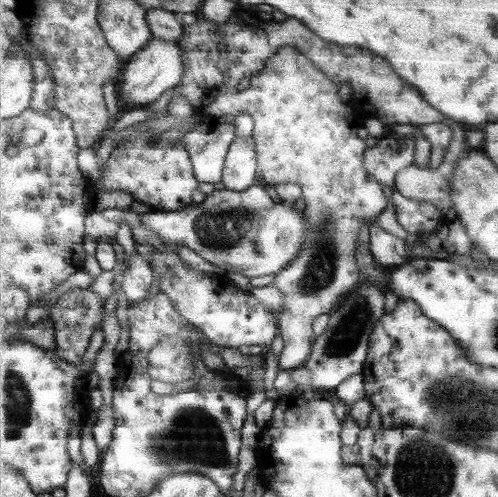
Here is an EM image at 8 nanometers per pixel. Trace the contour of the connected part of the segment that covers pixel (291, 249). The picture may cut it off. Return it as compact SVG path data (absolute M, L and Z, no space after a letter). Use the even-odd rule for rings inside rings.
M252 185L246 192L230 191L226 188L217 190L207 195L201 203L192 203L181 211L152 209L143 215L143 223L156 231L164 244L187 246L210 264L226 272L242 274L248 279L266 274L277 275L283 271L298 256L308 234L303 211L297 212L292 203L274 198L268 187L260 185Z

